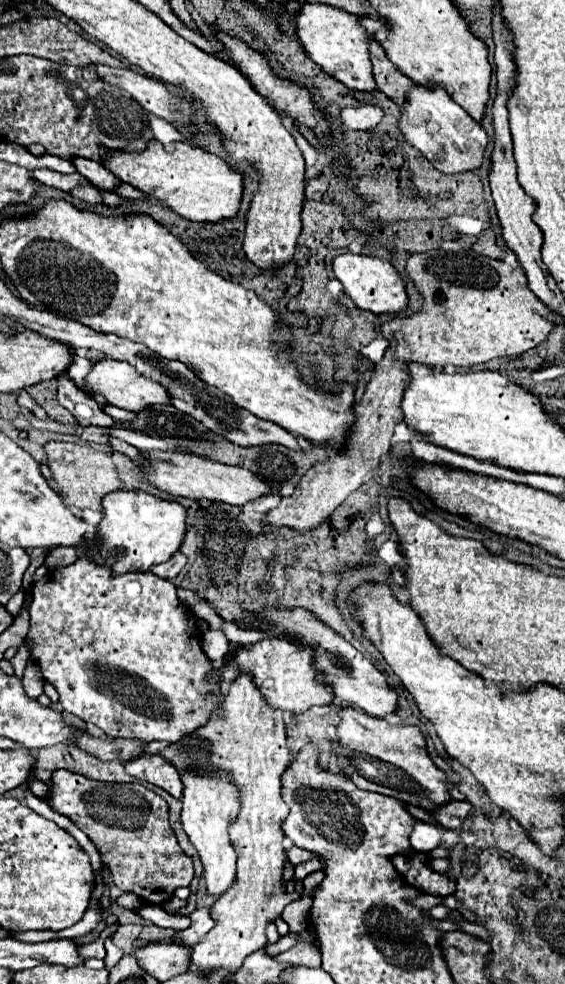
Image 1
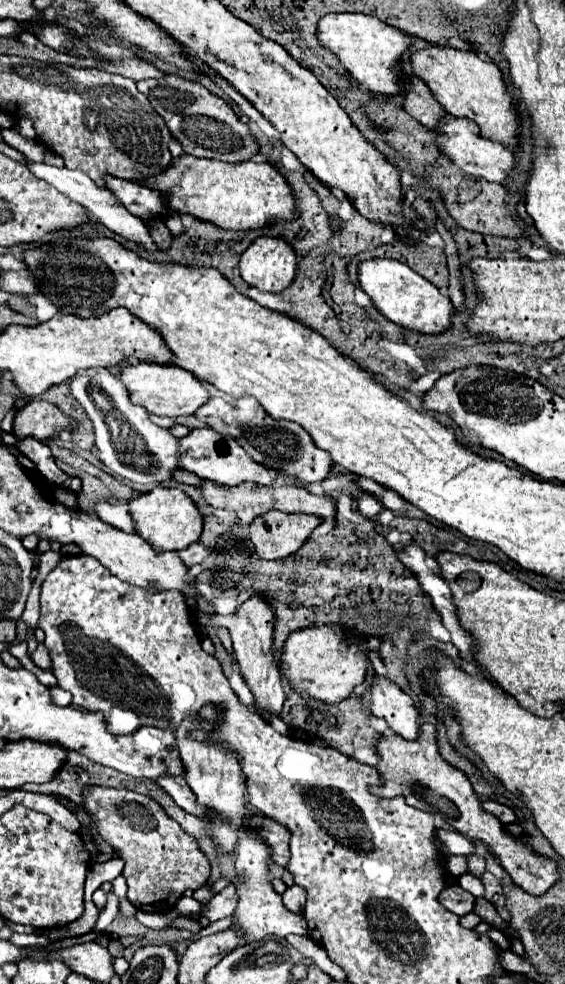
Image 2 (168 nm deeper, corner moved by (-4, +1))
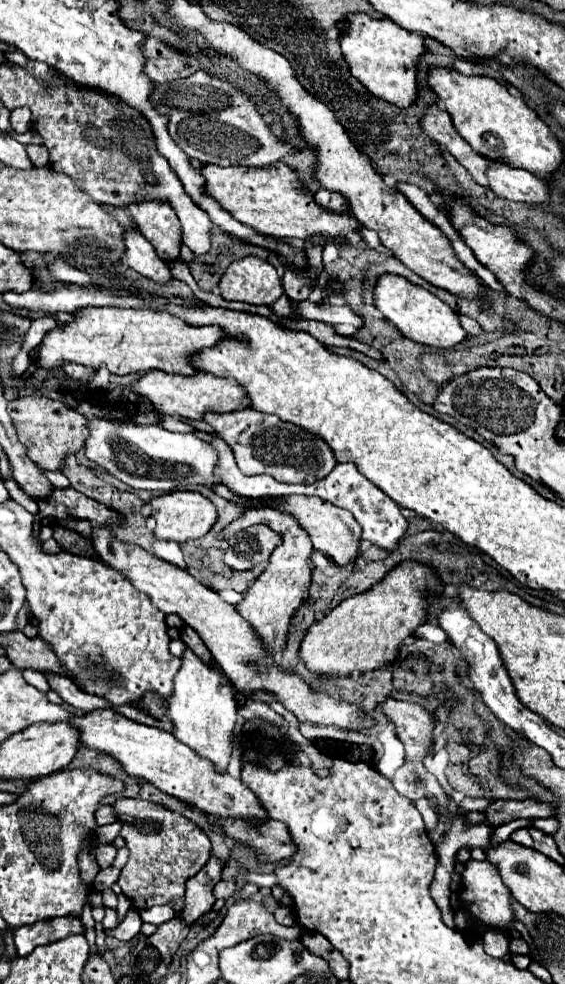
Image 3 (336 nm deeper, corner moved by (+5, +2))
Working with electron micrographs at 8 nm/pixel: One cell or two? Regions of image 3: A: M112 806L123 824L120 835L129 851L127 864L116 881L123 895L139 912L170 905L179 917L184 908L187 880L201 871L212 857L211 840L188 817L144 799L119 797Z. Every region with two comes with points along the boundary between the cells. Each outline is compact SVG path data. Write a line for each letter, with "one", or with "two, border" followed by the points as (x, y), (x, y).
A: one

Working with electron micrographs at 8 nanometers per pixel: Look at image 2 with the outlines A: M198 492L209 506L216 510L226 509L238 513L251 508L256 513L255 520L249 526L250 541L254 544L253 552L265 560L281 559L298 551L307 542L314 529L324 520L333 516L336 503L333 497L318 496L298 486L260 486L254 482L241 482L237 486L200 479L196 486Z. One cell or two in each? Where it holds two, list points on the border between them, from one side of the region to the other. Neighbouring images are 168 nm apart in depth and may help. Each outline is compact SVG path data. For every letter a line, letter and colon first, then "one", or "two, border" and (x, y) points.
A: two, border (257, 517), (274, 508), (285, 512), (314, 513), (323, 520)

